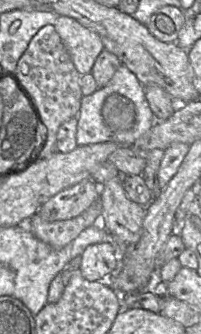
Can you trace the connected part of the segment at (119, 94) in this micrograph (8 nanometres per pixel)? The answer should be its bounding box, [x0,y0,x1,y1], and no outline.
[77,64,157,147]

